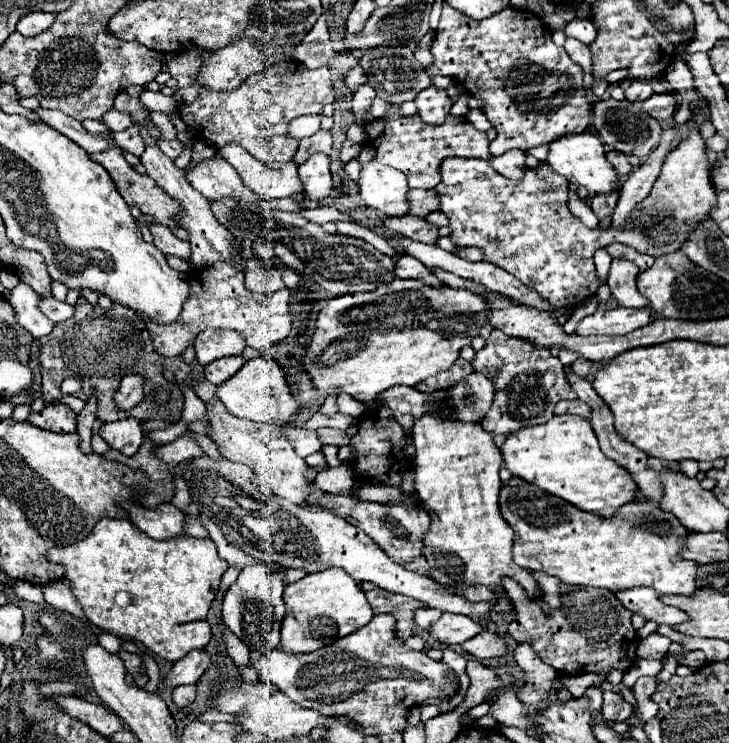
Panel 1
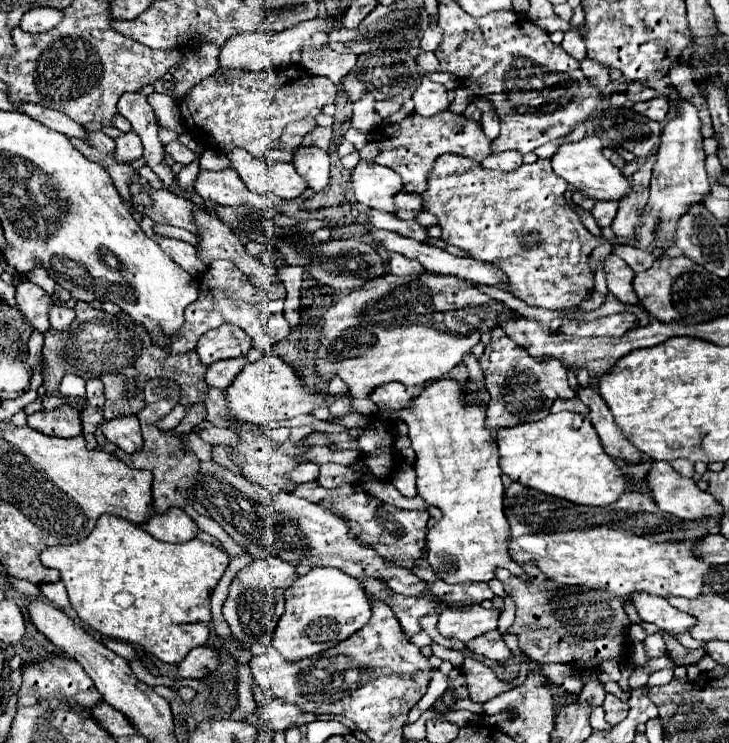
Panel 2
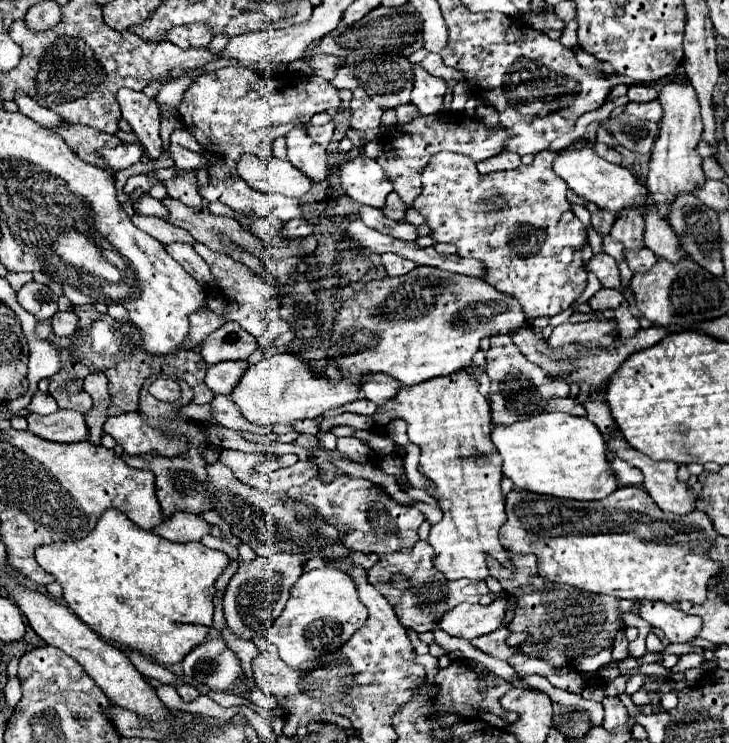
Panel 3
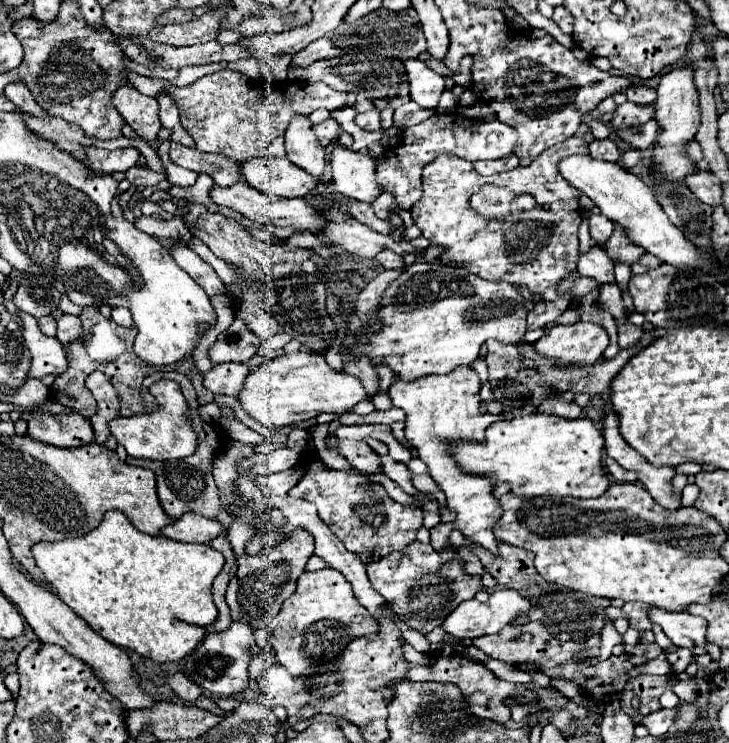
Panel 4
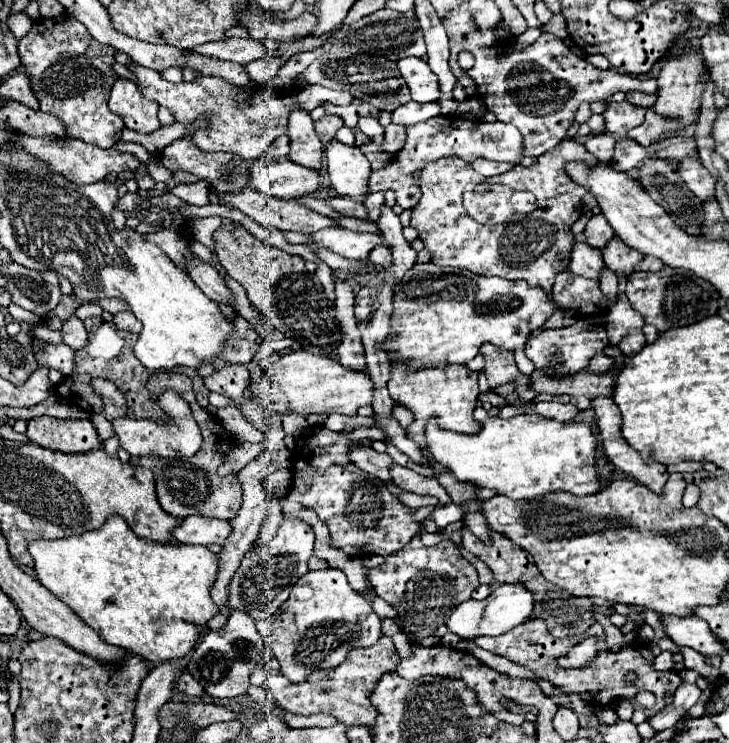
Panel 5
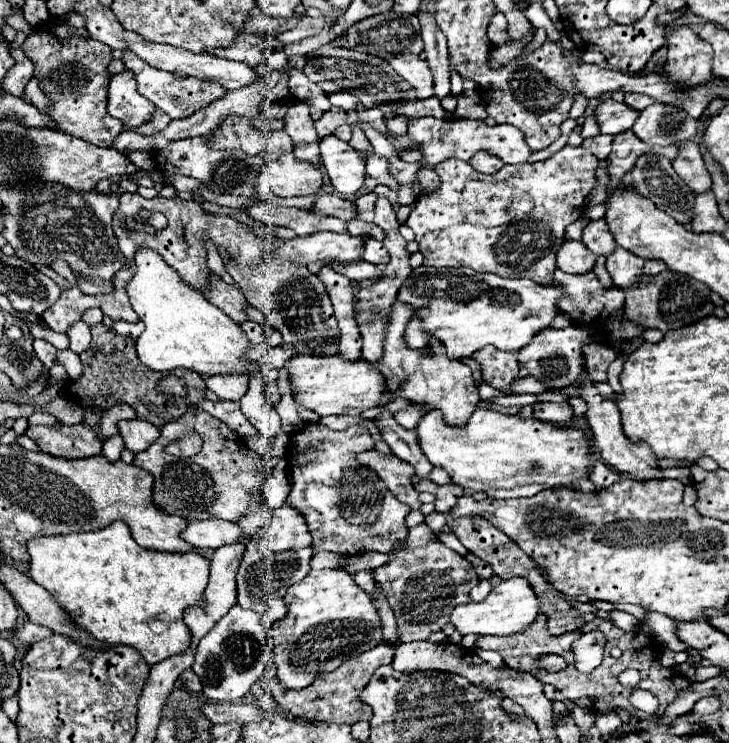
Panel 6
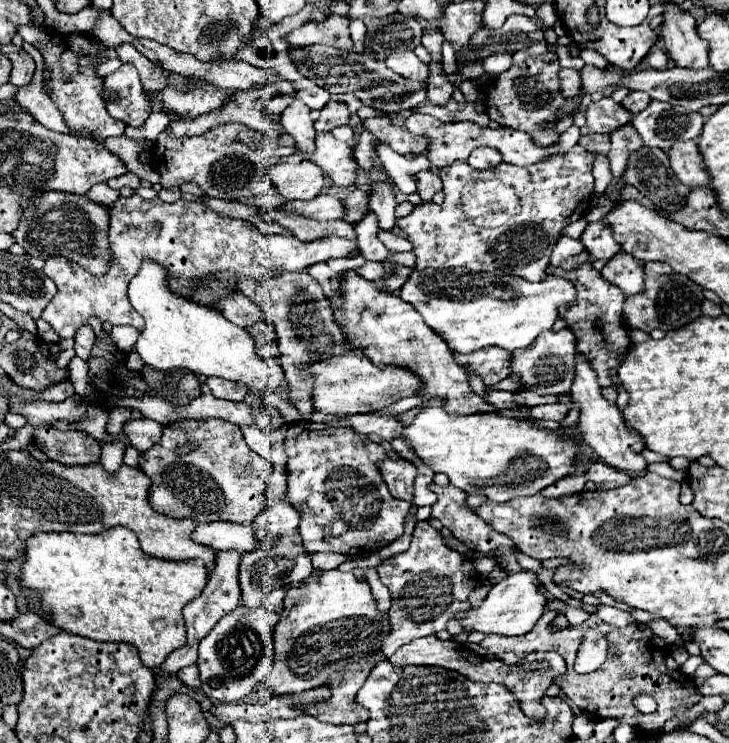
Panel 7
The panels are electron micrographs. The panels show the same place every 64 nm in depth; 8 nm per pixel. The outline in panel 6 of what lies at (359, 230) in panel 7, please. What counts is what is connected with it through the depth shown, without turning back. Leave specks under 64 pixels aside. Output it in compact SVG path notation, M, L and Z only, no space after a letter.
M364 236L364 252L362 252L362 260L372 262L372 264L386 264L388 262L388 250L384 248L382 242L378 242L372 236Z

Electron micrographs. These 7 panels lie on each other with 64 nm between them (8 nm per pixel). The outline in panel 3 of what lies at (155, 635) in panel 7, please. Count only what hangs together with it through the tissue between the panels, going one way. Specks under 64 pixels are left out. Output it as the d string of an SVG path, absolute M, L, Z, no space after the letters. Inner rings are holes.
M106 510L98 520L96 528L86 538L38 546L36 562L62 586L62 598L68 608L104 640L112 640L130 650L138 650L158 664L176 664L184 660L188 652L168 654L168 642L172 632L170 628L174 628L174 624L212 625L214 580L226 568L228 556L220 550L206 548L202 542L170 542L134 526L120 510ZM134 584L138 584L138 592L132 590Z

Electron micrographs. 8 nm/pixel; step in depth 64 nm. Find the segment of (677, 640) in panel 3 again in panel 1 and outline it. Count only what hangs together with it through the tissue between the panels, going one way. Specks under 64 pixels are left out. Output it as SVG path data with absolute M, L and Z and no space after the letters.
M630 588L624 592L616 592L618 600L628 608L630 612L642 614L646 620L656 622L656 624L666 624L666 626L678 626L682 622L688 622L688 616L680 612L678 608L672 608L664 604L652 588Z

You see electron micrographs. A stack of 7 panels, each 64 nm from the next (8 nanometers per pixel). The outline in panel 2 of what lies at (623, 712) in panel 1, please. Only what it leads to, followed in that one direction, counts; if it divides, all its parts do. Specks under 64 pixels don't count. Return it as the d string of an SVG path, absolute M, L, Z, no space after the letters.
M606 694L606 700L602 706L606 710L606 722L610 726L616 726L618 722L622 722L628 716L628 704L618 700L614 694Z

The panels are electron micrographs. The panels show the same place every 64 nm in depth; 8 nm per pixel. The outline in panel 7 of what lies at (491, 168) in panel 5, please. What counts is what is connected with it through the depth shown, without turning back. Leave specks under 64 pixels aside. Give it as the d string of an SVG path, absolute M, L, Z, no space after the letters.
M480 146L476 150L472 150L470 158L468 158L468 164L476 170L488 170L488 168L494 168L496 164L502 162L502 156L496 148L490 148L490 146Z

